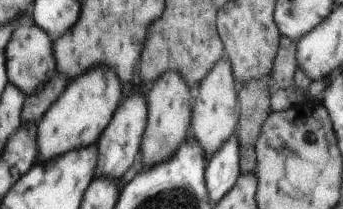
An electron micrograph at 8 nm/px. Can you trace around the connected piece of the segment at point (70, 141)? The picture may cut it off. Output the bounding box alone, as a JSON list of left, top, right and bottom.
[36,68,120,162]

